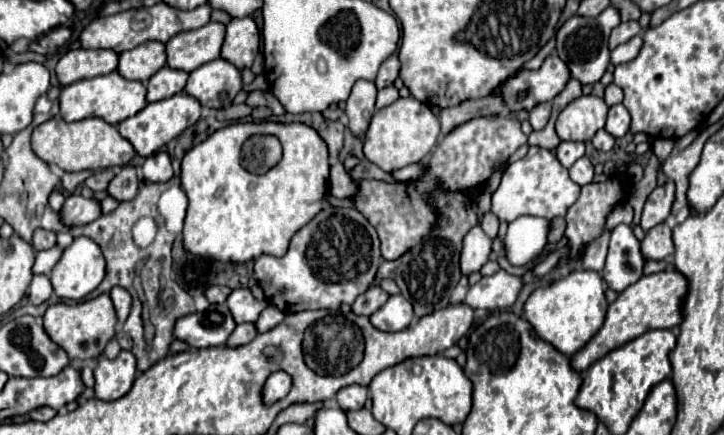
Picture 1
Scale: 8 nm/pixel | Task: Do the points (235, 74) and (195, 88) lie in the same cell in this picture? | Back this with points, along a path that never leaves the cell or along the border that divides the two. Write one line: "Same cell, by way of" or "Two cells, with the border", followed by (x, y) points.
Same cell, by way of (207, 71), (196, 84)

